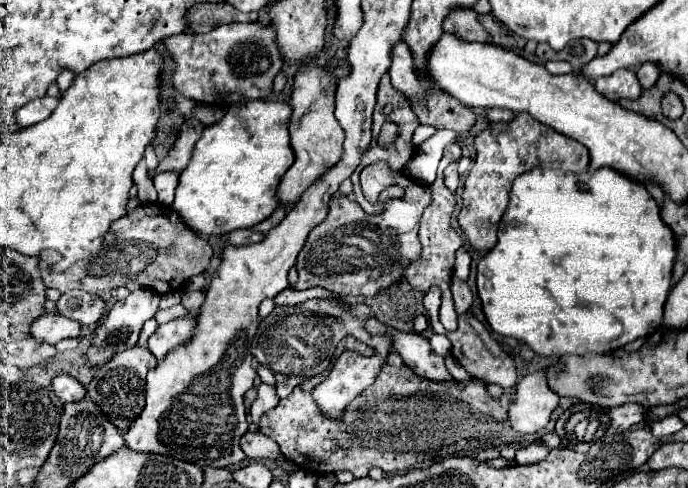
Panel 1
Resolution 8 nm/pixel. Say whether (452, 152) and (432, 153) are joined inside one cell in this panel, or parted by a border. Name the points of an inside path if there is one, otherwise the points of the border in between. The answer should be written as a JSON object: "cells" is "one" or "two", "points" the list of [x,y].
{"cells":"two","points":[[430,187],[434,183],[434,180],[436,180],[437,178],[437,171],[440,167],[440,162],[442,161],[445,149],[448,146],[459,143]]}

